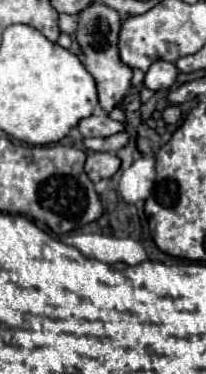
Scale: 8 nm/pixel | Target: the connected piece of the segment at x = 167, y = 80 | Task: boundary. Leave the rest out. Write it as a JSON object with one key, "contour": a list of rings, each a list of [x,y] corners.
{"contour":[[[156,61],[152,63],[152,67],[146,71],[144,77],[144,85],[152,91],[160,91],[160,89],[170,89],[176,81],[178,69],[174,63],[168,61]]]}

